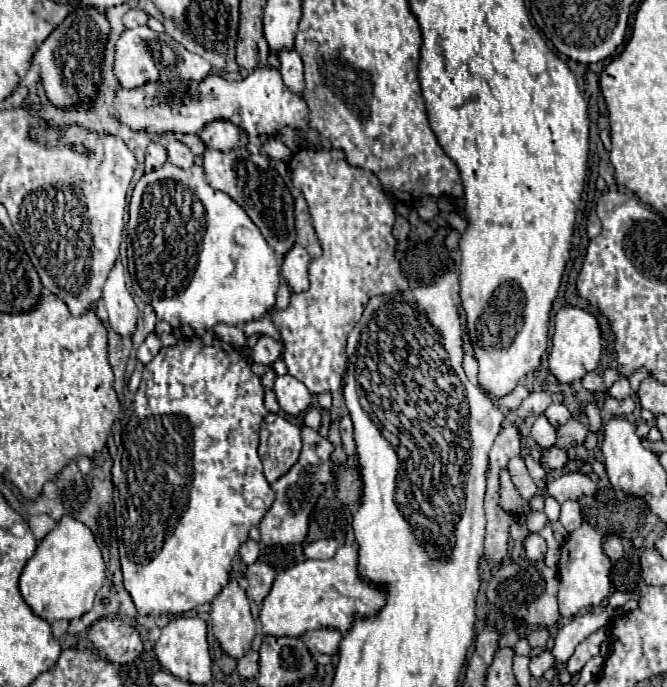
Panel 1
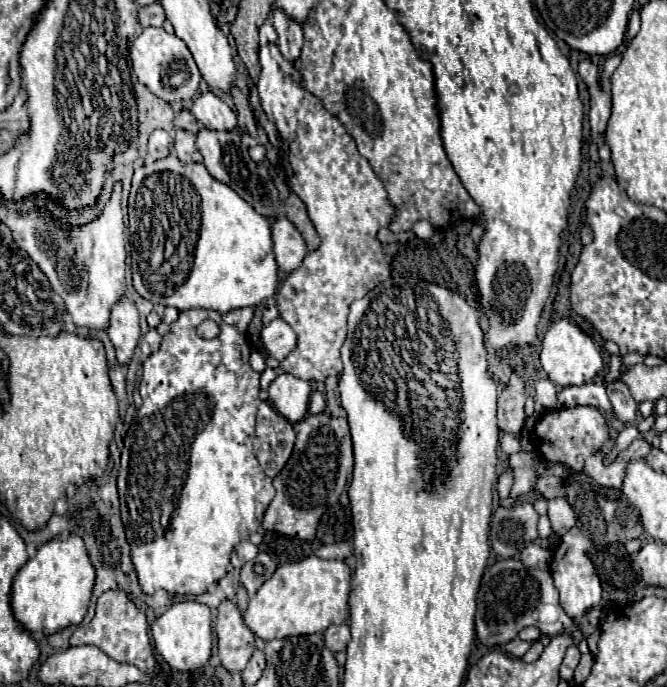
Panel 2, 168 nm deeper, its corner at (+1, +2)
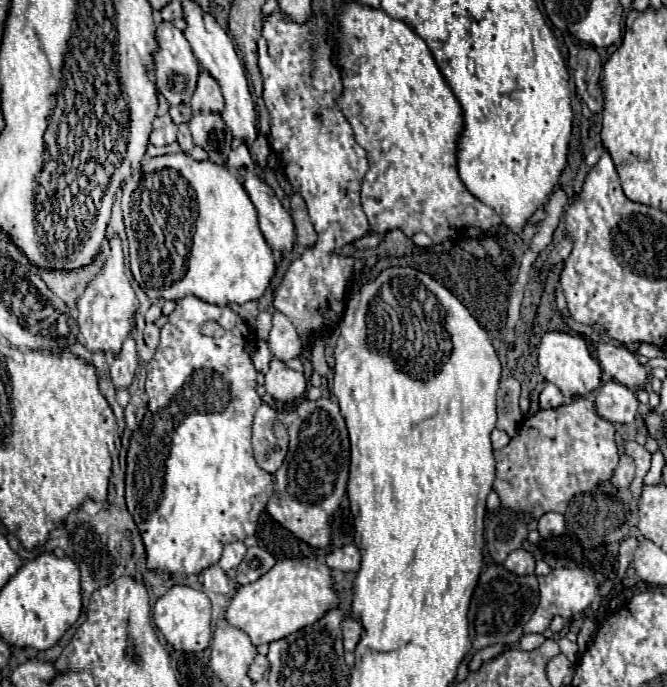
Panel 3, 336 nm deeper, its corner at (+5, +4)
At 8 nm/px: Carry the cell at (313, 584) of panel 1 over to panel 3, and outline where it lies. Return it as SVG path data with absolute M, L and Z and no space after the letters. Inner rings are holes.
M314 557L284 559L278 561L258 581L244 585L236 591L234 599L230 601L226 619L230 625L246 631L254 645L272 643L300 631L302 627L316 623L328 611L340 607L334 583L336 581L330 569L324 563L318 563Z

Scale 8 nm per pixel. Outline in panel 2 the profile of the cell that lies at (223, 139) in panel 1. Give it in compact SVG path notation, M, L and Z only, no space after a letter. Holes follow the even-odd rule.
M204 91L192 105L192 113L200 125L208 129L236 129L236 113L212 91Z

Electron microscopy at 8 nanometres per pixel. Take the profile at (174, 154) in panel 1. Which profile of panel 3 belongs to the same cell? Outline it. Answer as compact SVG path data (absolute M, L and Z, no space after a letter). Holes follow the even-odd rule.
M186 123L178 125L178 145L180 145L182 153L186 153L186 155L190 155L192 149L194 149L194 141L190 137L190 129L188 129Z

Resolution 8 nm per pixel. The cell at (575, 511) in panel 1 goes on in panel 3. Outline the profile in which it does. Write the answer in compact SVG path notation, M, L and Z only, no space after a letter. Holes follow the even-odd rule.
M544 513L538 521L538 531L542 537L552 537L552 535L562 535L564 531L564 515L560 513Z

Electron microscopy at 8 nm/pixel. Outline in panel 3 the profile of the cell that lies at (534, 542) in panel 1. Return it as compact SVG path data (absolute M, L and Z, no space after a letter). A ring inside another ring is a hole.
M516 549L508 555L508 559L504 561L504 567L516 575L532 575L536 567L536 559L526 549Z

